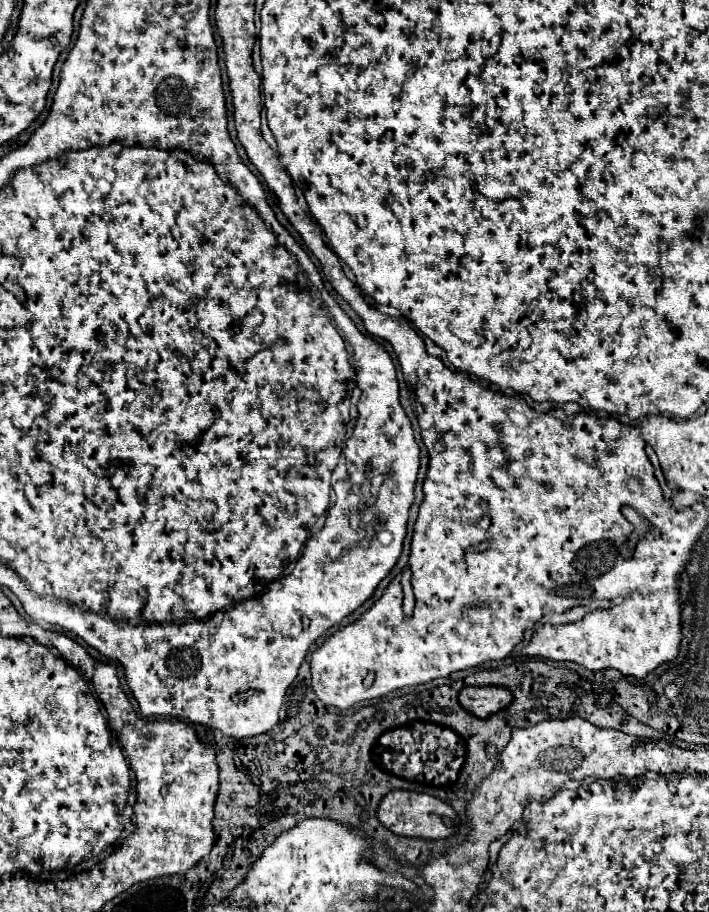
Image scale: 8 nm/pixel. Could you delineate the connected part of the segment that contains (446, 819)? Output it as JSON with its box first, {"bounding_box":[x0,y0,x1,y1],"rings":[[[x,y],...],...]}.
{"bounding_box":[378,790,458,838],"rings":[[[392,790],[384,796],[378,808],[378,820],[392,830],[394,834],[400,836],[410,836],[410,838],[446,838],[456,832],[458,816],[454,814],[452,806],[436,796],[422,794],[422,792],[410,792],[410,790]]]}

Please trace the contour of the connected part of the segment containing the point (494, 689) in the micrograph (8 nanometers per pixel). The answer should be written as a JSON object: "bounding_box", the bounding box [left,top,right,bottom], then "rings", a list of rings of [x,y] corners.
{"bounding_box":[458,686,512,718],"rings":[[[470,686],[462,688],[458,694],[460,706],[478,716],[488,718],[512,702],[512,694],[500,686]]]}

